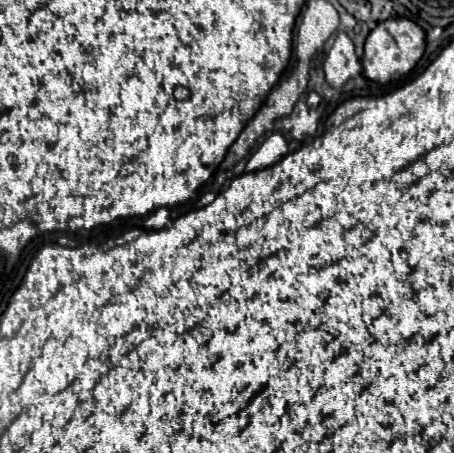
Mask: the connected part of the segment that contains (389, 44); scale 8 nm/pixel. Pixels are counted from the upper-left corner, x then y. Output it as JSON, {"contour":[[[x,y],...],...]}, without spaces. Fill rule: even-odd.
{"contour":[[[392,18],[386,22],[380,22],[366,38],[364,44],[364,56],[362,56],[362,68],[364,68],[364,78],[376,82],[376,84],[388,84],[398,80],[400,76],[408,74],[416,62],[424,54],[424,32],[408,18]]]}

